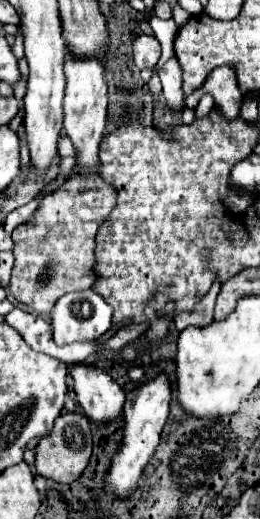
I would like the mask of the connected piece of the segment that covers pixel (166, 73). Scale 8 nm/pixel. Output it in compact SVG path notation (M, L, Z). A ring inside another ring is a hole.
M170 58L164 68L160 70L162 80L162 94L166 98L168 108L182 110L184 108L184 94L182 94L182 70L176 58Z

